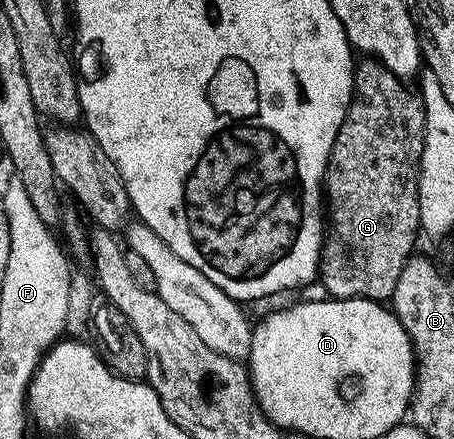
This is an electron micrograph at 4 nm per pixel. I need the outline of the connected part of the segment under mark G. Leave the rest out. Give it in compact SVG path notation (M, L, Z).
M372 58L353 69L353 97L325 167L327 227L319 284L335 300L388 301L419 237L417 175L421 169L425 105L402 77Z

